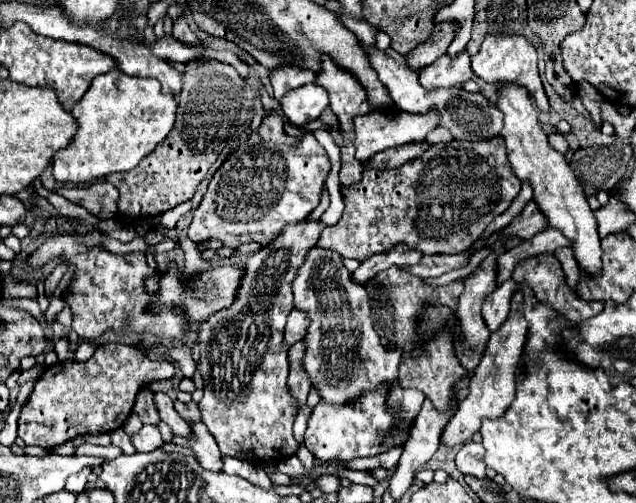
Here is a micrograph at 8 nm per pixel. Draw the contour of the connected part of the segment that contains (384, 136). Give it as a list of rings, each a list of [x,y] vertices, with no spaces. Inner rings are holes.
[[[369,111],[367,115],[355,117],[353,119],[353,131],[355,131],[355,159],[367,161],[371,155],[385,151],[389,147],[399,147],[405,143],[417,143],[425,141],[427,133],[433,131],[439,123],[437,113],[427,113],[427,115],[411,115],[405,111],[395,111],[395,113],[383,113],[383,111]]]

